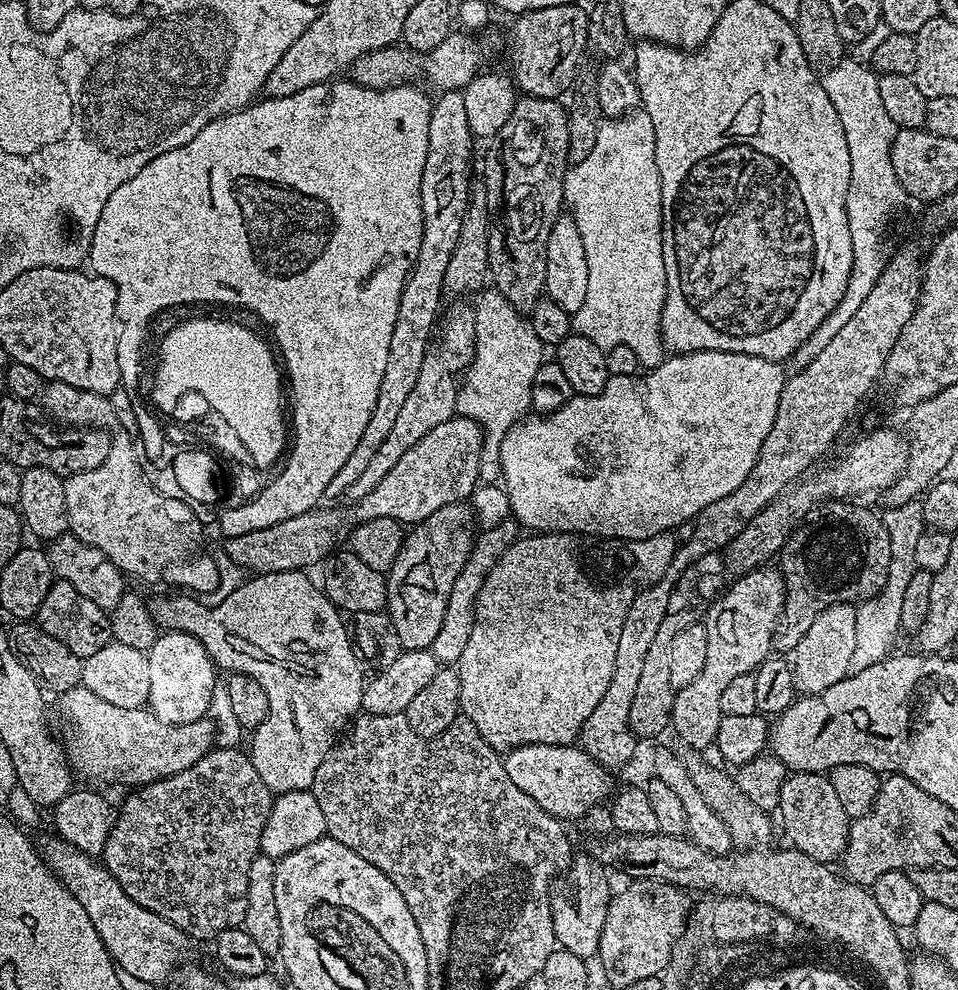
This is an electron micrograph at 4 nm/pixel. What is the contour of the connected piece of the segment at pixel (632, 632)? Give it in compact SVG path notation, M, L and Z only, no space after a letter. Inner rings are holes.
M669 570L659 580L653 580L641 592L637 591L632 598L632 605L626 614L626 622L622 622L622 634L618 638L618 654L614 654L614 678L610 678L610 686L606 686L606 694L602 694L602 702L594 706L594 714L586 718L578 737L579 747L589 752L599 764L603 764L609 770L615 770L619 764L624 764L636 752L638 738L632 732L630 726L630 706L634 703L634 694L638 691L638 682L642 679L642 670L646 667L646 654L650 651L650 641L654 634L658 634L658 625L662 618L666 618L666 610L670 606L670 594L676 589L678 579L675 571Z

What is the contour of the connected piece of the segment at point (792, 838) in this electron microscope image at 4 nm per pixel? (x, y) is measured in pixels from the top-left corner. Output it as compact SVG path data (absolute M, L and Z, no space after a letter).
M792 772L786 778L780 795L780 807L778 817L784 823L784 832L788 835L787 843L796 851L809 856L820 864L831 865L832 860L839 861L844 855L848 845L848 829L850 817L846 810L842 810L842 802L834 791L834 786L828 781L827 775L823 772Z

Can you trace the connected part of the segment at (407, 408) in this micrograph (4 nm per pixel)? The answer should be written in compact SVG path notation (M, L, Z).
M456 304L452 309L443 313L438 324L438 335L433 343L428 345L426 358L422 358L422 370L418 373L418 382L414 382L414 390L406 397L406 403L394 421L390 434L386 434L386 442L378 446L378 451L370 457L370 463L346 486L342 493L348 504L357 504L386 474L397 464L402 454L414 446L414 442L422 442L434 426L442 426L450 417L457 415L456 403L458 390L464 380L468 367L475 354L475 307L469 304Z

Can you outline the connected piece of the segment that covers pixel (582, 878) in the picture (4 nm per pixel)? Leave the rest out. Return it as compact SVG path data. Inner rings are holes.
M573 855L571 865L566 873L568 881L561 888L559 885L558 891L552 896L552 917L554 918L554 934L557 945L570 950L570 954L578 954L578 958L591 961L600 950L602 926L606 926L606 910L612 901L614 888L608 885L609 873L604 865L591 855L588 856Z

